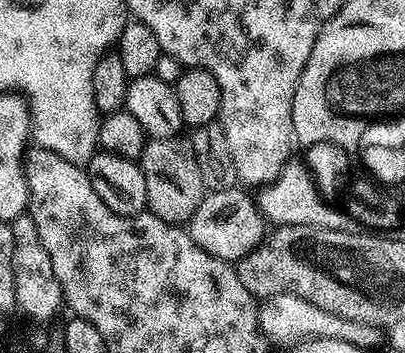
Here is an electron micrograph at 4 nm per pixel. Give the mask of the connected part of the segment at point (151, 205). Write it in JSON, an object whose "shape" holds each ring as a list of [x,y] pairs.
{"shape":[[[180,137],[149,138],[139,159],[143,181],[147,184],[145,205],[148,213],[172,226],[190,222],[195,208],[199,208],[207,193],[203,176],[199,176],[199,160],[195,160],[193,147],[188,141],[181,141]]]}

